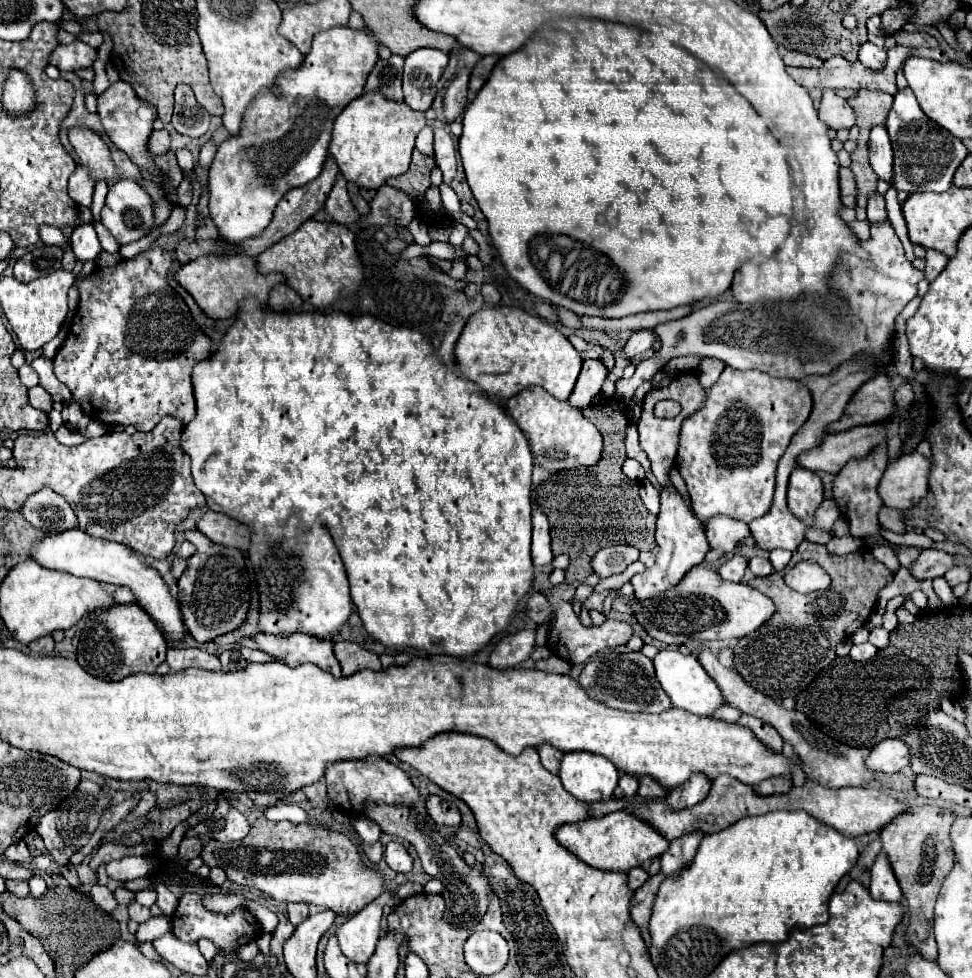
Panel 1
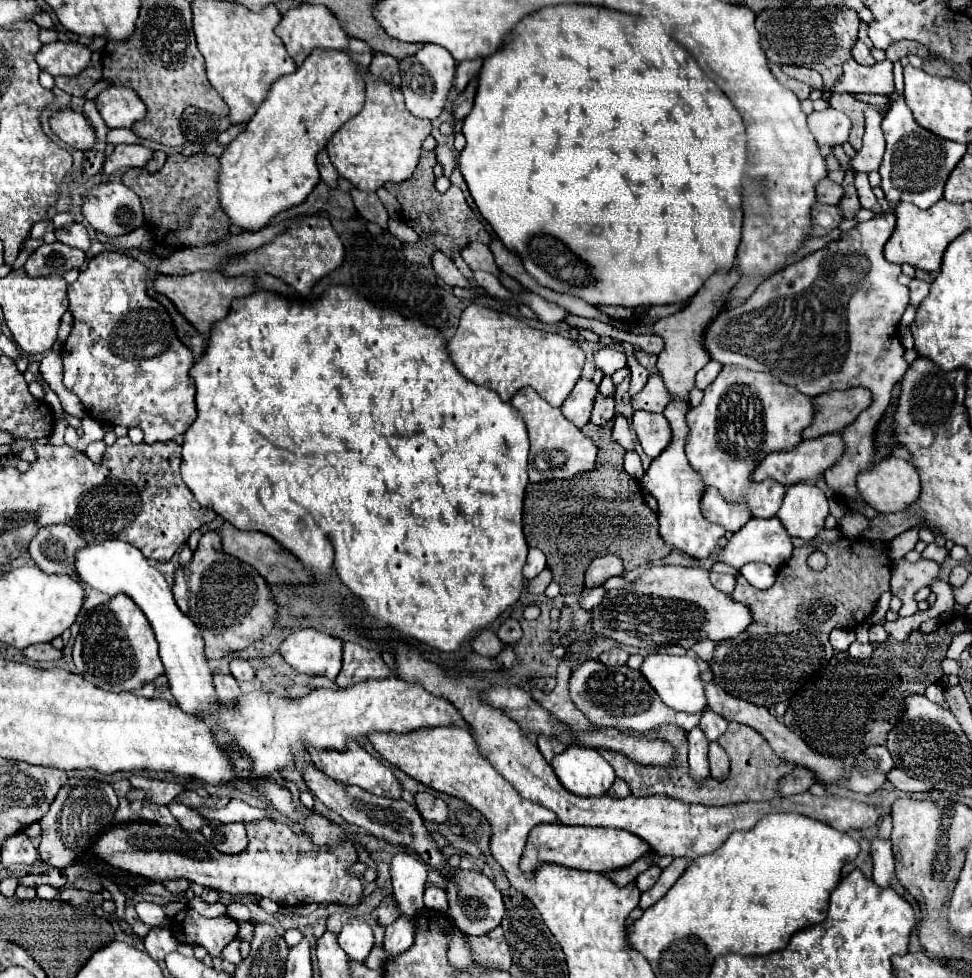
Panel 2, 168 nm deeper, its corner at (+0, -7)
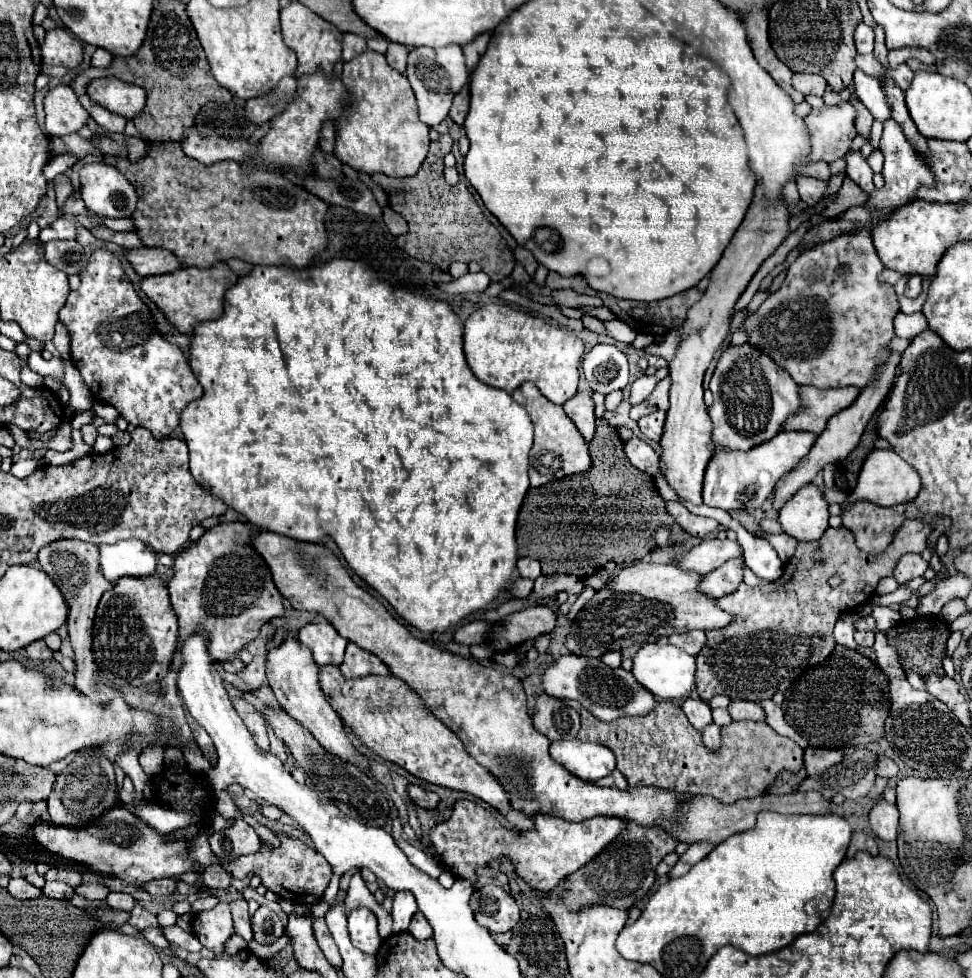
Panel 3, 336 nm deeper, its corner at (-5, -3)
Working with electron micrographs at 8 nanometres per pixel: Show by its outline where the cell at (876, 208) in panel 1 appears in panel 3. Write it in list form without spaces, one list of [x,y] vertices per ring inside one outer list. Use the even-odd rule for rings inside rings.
[[[860,151],[848,153],[848,155],[846,155],[846,163],[848,163],[848,167],[846,167],[848,177],[854,179],[856,185],[858,185],[862,191],[872,193],[872,191],[876,189],[874,183],[872,183],[872,175],[874,175],[874,173],[872,173],[870,165],[866,163],[866,159],[860,155]]]

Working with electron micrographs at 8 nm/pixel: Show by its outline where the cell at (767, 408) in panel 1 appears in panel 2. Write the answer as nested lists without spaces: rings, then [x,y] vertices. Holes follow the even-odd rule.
[[[723,367],[717,379],[705,389],[699,407],[689,411],[691,429],[685,453],[705,485],[717,487],[727,501],[745,501],[753,517],[775,517],[785,495],[785,487],[775,481],[753,483],[751,473],[761,459],[773,451],[793,449],[801,441],[801,431],[813,421],[811,397],[773,379],[771,375],[743,367]]]

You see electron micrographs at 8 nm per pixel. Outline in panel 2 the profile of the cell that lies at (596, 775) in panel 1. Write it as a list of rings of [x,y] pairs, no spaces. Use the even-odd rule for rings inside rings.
[[[569,745],[561,755],[555,755],[551,761],[551,767],[553,767],[555,775],[559,777],[559,781],[563,783],[563,787],[581,797],[605,795],[615,779],[613,767],[595,749],[581,747],[581,745]]]

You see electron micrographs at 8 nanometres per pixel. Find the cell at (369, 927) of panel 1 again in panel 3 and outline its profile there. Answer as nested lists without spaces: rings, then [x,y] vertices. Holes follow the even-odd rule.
[[[366,907],[354,909],[348,915],[348,931],[350,931],[352,945],[358,947],[360,951],[372,953],[372,955],[378,951],[382,939],[378,935],[376,915],[370,909],[366,909]]]

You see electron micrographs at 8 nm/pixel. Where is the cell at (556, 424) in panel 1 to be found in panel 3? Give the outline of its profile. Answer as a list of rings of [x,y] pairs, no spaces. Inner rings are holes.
[[[522,383],[512,397],[530,413],[534,423],[534,447],[530,453],[530,485],[540,487],[548,481],[562,479],[566,475],[590,471],[592,459],[588,453],[588,443],[584,441],[582,433],[576,429],[574,421],[564,413],[560,405],[550,403],[534,383]]]

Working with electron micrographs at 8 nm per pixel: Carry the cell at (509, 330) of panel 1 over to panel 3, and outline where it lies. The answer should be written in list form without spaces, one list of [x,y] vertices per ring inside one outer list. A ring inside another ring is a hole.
[[[490,303],[476,309],[464,323],[464,355],[472,373],[486,385],[512,393],[524,381],[532,381],[546,399],[564,405],[578,389],[584,341],[568,329],[548,325],[508,305]]]

